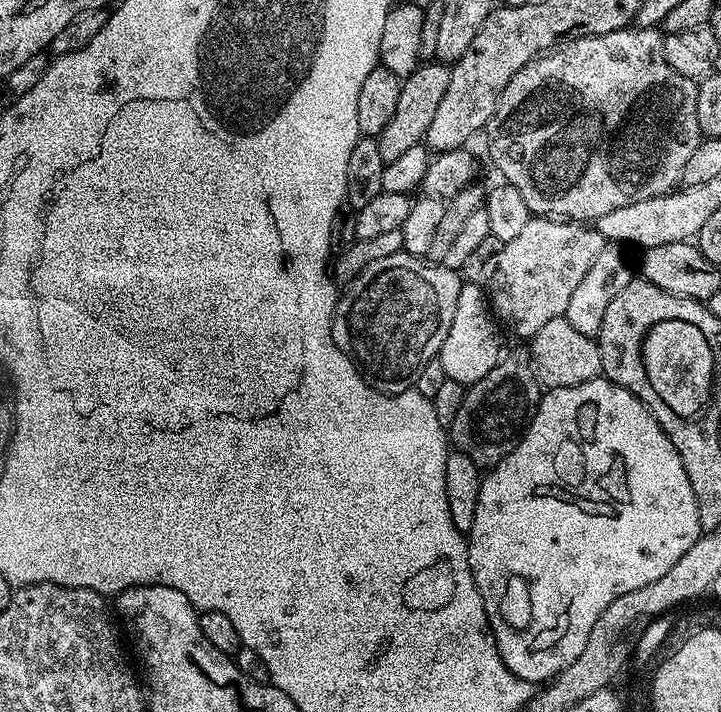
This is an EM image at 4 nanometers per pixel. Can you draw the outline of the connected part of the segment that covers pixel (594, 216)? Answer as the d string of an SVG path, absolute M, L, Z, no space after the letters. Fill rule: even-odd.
M629 26L619 28L610 34L601 36L577 36L551 49L547 54L536 57L510 78L510 86L502 90L502 98L498 98L498 106L494 110L492 120L488 123L488 152L496 163L507 183L513 184L522 194L529 213L549 218L567 218L572 222L594 222L602 218L602 214L610 214L610 210L618 210L618 206L630 206L630 202L642 202L646 198L661 196L673 191L683 181L686 162L694 158L694 150L698 150L702 139L698 122L698 84L686 78L666 62L664 53L664 36L659 27L642 28Z

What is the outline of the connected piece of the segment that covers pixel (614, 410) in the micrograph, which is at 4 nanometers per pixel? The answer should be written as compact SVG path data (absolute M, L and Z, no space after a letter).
M607 378L547 389L540 397L540 404L528 423L528 429L524 431L524 437L510 454L506 454L506 458L487 469L481 479L478 510L474 510L474 526L466 533L468 561L476 588L484 599L488 626L496 640L496 649L500 651L502 662L519 680L529 680L533 686L539 685L539 680L551 681L566 666L570 666L578 654L582 654L586 638L590 638L590 630L594 630L594 622L598 622L598 614L602 614L602 610L606 610L614 598L622 598L622 594L630 594L630 590L638 590L638 586L646 586L662 578L662 574L666 574L666 570L670 570L670 566L674 566L674 562L678 562L678 558L682 558L682 554L686 554L686 550L690 550L690 546L694 546L701 535L698 506L694 490L690 490L690 478L686 478L686 466L682 466L682 458L678 458L674 442L670 442L662 426L658 426L650 410L639 398Z

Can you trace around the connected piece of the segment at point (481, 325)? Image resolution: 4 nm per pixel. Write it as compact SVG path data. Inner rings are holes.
M461 283L458 306L454 306L454 322L450 322L446 342L442 342L438 357L449 380L471 386L486 378L490 370L494 370L494 366L502 358L500 332L496 329L496 324L498 325L498 320L490 307L489 293L479 284Z

